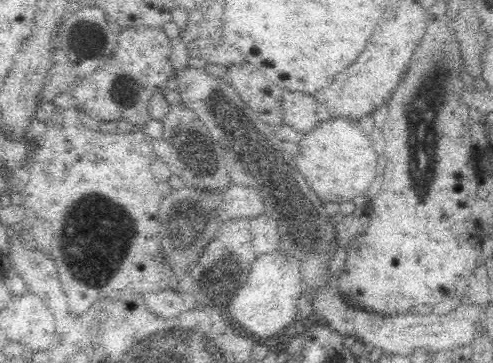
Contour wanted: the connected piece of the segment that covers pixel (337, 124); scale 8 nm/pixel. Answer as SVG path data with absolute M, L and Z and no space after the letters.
M337 118L317 124L309 134L303 136L295 162L311 190L321 200L353 200L355 196L365 194L377 176L377 154L371 146L371 140L359 128L359 124L349 118Z

